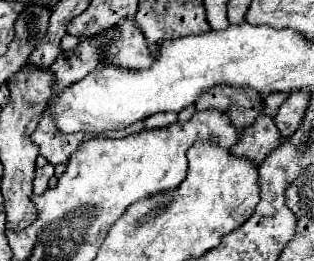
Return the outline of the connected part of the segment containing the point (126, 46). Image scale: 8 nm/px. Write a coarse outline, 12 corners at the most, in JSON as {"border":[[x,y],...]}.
{"border":[[131,19],[123,35],[103,49],[105,63],[147,67],[151,51]]}

